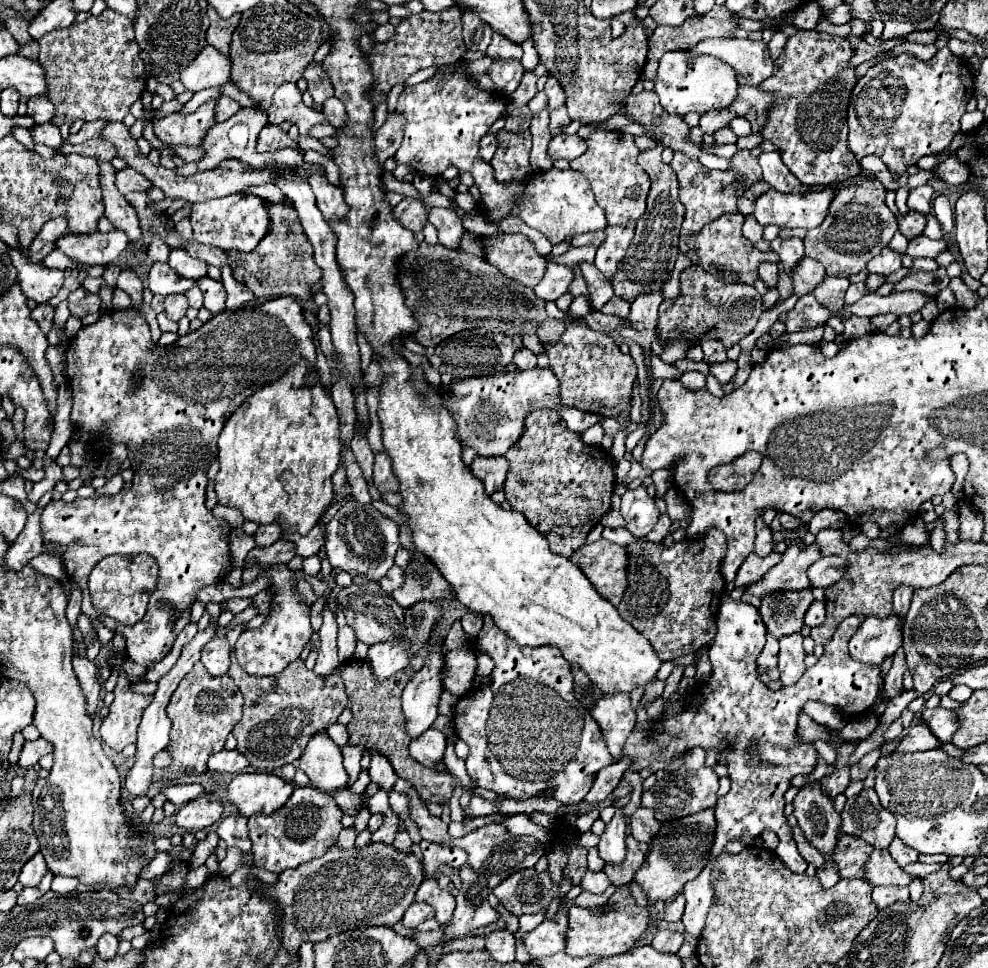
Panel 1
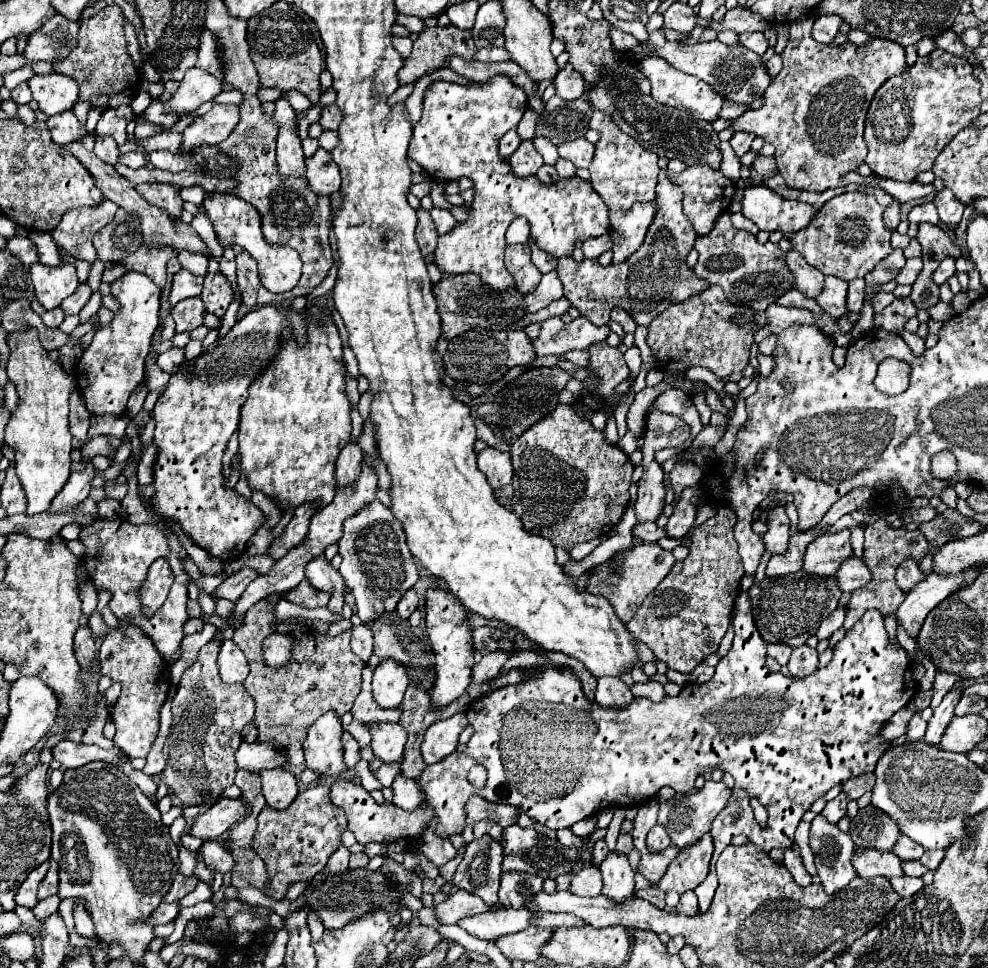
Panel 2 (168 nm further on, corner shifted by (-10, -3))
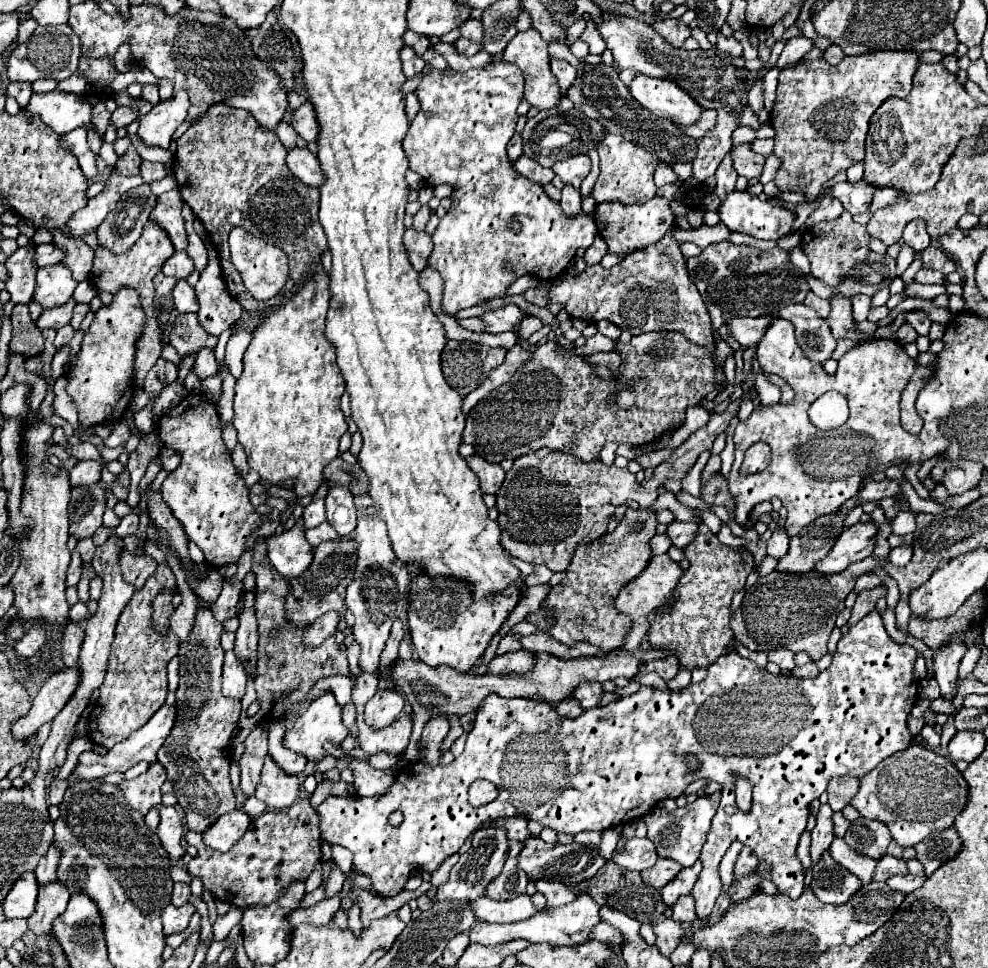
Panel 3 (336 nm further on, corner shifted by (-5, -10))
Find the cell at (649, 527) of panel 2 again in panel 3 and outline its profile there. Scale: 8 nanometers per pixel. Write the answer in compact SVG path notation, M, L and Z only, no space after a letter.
M657 534L657 536L653 536L653 540L651 540L651 550L653 550L653 554L667 554L667 550L671 548L671 540L669 540L669 536L665 536L665 534Z

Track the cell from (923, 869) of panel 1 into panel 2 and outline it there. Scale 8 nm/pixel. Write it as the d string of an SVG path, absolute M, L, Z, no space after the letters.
M906 861L906 863L902 863L902 869L910 877L922 877L928 871L920 861Z

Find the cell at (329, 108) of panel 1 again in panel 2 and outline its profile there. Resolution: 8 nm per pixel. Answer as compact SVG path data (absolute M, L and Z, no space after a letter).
M328 105L328 107L324 107L322 117L320 117L320 125L322 125L322 129L336 131L340 123L342 123L342 111L338 109L338 105Z

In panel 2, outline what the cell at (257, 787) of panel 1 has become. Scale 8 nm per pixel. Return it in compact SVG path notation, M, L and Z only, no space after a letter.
M284 767L260 771L260 779L262 779L262 795L266 797L266 803L276 811L286 809L298 795L296 777L292 775L292 771Z

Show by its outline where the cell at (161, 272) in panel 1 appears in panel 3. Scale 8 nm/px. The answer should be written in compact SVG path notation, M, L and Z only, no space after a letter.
M179 280L177 288L173 290L173 302L175 302L175 308L177 308L181 314L197 312L195 290L193 290L185 280Z

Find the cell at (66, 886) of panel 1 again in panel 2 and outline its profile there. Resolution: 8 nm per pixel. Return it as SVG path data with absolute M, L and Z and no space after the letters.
M58 894L47 897L46 899L38 902L36 907L33 909L33 913L38 919L47 918L58 911L61 900L62 899L58 896Z

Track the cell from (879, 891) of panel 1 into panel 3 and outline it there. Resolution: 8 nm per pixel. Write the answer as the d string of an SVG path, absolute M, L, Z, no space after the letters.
M899 874L899 876L891 876L887 880L887 884L893 890L901 890L901 892L909 894L909 892L915 892L917 888L921 888L925 880L927 880L925 874L917 874L917 876L915 874Z

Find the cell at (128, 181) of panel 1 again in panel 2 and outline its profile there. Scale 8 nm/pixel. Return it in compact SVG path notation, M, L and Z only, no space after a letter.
M140 183L134 189L138 189L138 193L142 193L142 197L146 197L146 201L150 201L152 205L168 209L168 213L174 213L174 217L182 215L182 197L176 185Z

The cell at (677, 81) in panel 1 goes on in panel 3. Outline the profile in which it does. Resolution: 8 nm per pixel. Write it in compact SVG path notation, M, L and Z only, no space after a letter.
M635 74L633 82L627 86L631 96L651 114L671 120L679 126L689 126L697 122L701 114L701 106L685 94L671 80L651 78L645 74Z

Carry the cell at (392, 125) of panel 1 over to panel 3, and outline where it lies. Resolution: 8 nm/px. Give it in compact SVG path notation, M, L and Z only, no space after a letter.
M413 92L405 96L405 112L407 112L409 120L413 120L417 116L417 112L419 112L419 100L417 100L417 96Z

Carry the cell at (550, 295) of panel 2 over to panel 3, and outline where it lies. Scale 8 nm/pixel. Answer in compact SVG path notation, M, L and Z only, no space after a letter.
M507 304L507 306L501 306L497 310L489 310L481 316L481 320L485 322L485 328L483 332L487 334L499 334L499 332L507 332L511 330L515 324L521 322L525 314L515 306L515 304Z

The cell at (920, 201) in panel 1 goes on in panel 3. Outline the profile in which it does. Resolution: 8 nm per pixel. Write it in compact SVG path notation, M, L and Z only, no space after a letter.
M913 220L913 224L907 224L907 228L903 232L903 240L915 252L923 252L931 242L929 234L925 232L925 224L921 224L921 220Z

